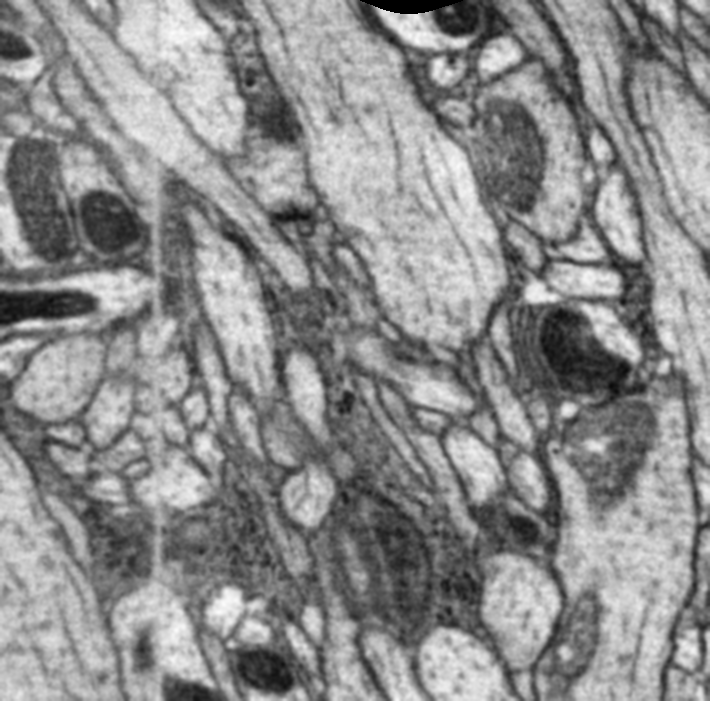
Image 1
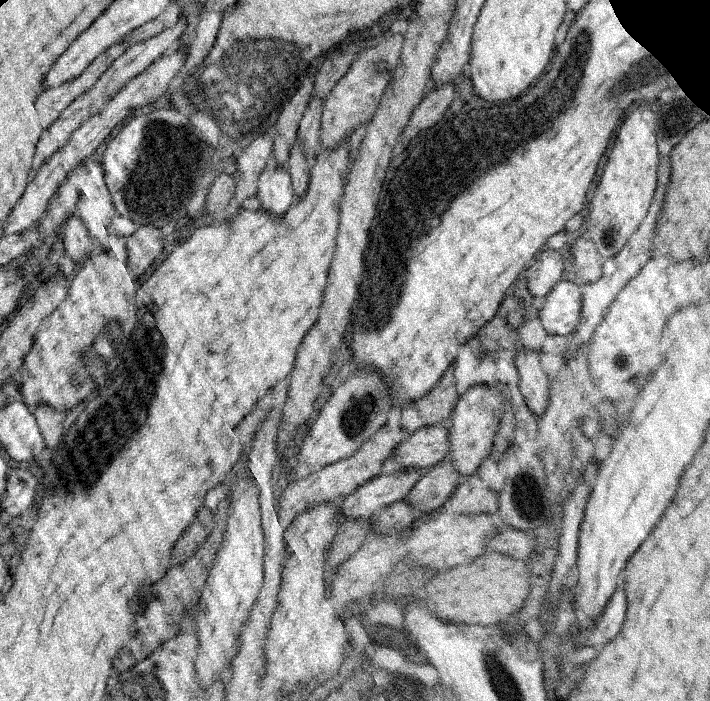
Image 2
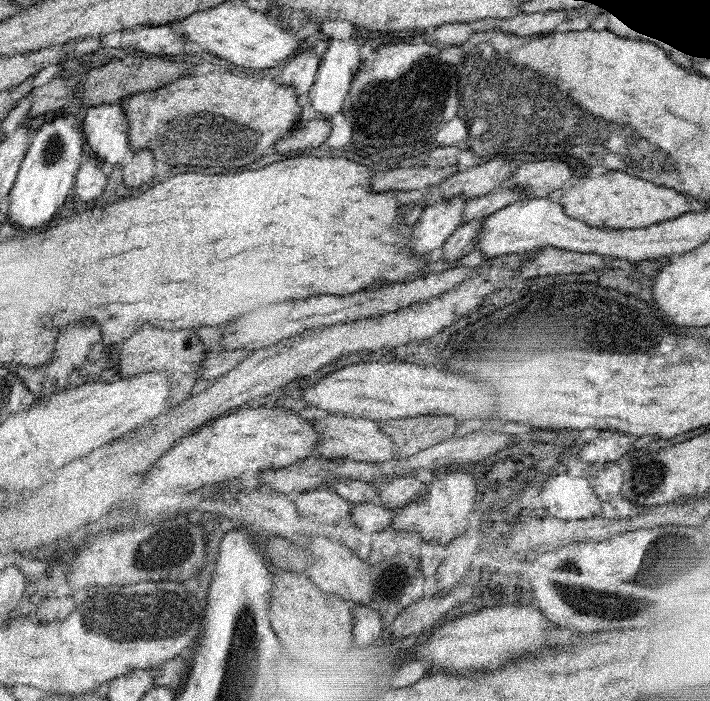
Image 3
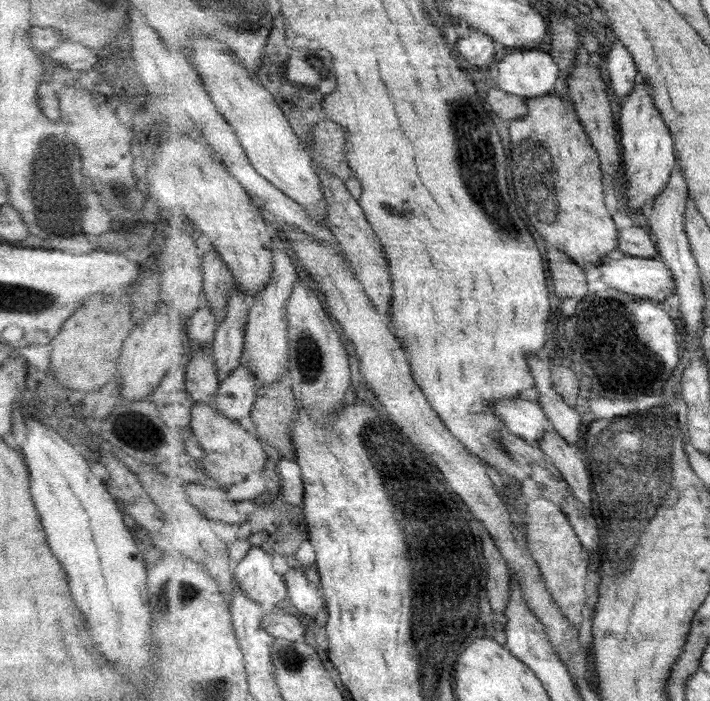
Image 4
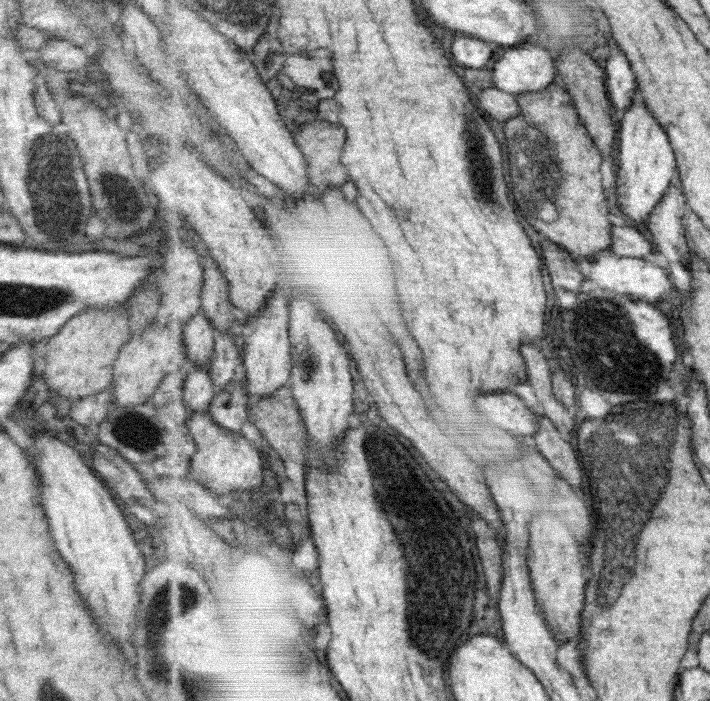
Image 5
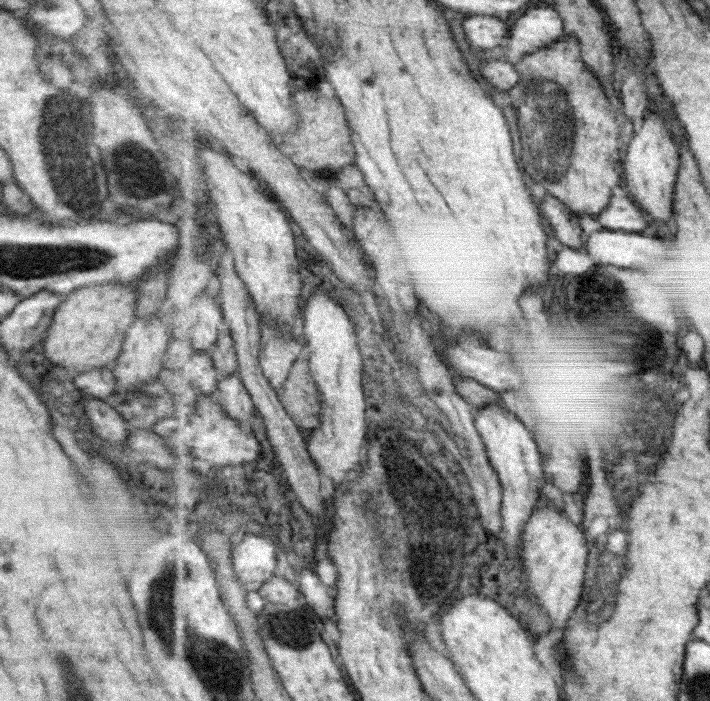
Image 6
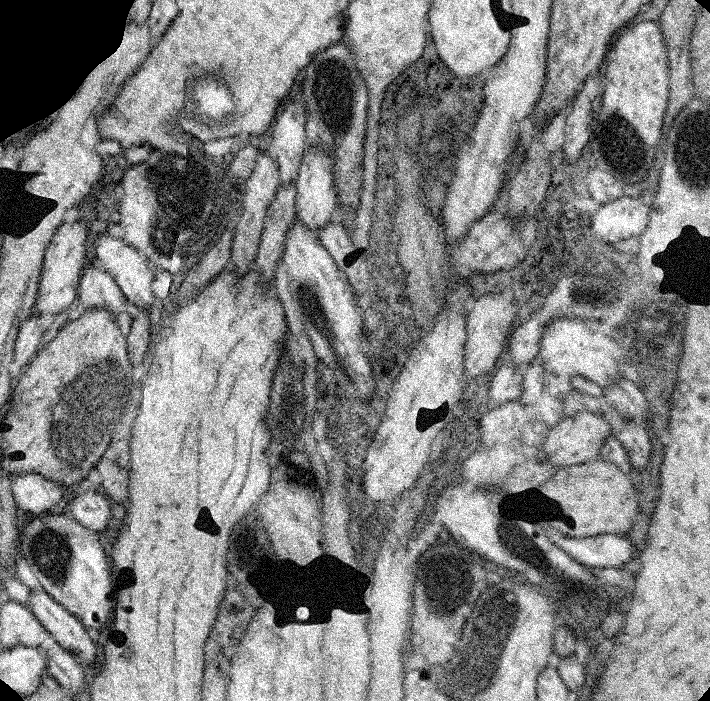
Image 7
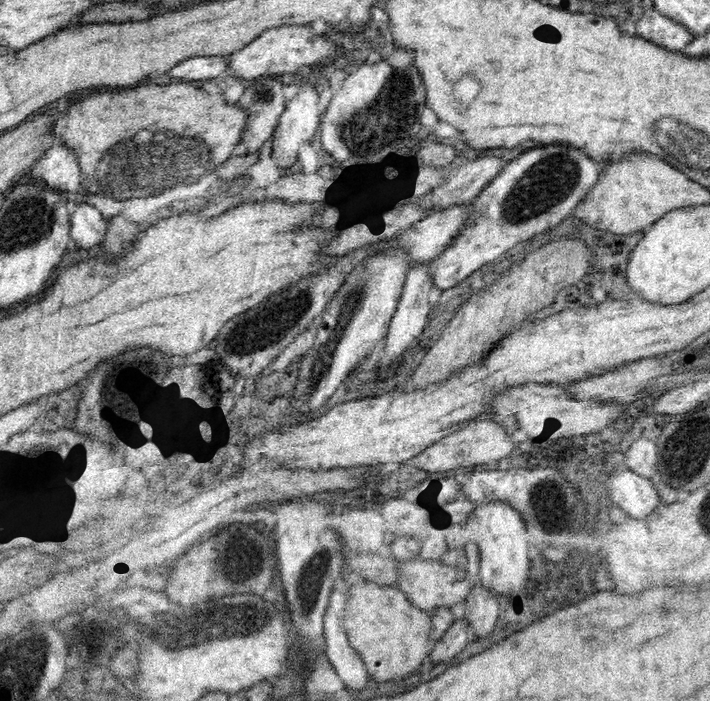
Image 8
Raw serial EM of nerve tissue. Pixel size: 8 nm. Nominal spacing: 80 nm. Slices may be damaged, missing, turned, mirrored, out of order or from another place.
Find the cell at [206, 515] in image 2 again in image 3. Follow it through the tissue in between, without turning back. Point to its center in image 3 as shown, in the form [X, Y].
[179, 352]

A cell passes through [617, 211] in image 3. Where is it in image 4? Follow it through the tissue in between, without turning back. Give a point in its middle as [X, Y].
[563, 559]

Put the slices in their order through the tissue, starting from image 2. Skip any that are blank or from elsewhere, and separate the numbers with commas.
2, 4, 5, 3, 6, 1, 7, 8

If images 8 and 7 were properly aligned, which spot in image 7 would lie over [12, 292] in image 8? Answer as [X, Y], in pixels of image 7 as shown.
[107, 610]

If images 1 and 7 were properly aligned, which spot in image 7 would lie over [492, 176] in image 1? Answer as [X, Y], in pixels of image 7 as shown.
[120, 400]

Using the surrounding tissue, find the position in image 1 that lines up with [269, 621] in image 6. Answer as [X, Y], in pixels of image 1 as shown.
[249, 661]

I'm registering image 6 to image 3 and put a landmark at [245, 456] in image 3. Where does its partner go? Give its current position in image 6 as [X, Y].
[243, 228]

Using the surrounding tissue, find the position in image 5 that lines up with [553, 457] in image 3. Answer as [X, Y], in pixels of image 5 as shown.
[289, 566]

